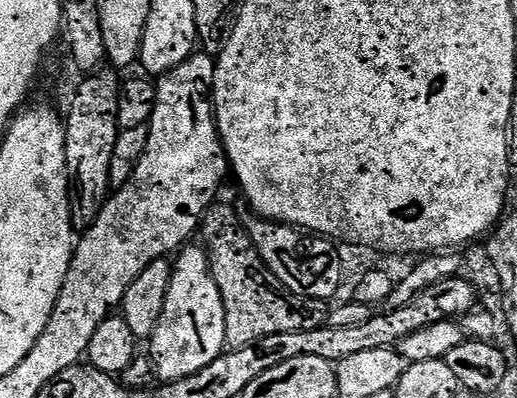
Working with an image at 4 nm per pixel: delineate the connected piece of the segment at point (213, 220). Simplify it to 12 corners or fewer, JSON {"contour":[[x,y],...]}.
{"contour":[[228,204],[198,229],[226,345],[325,327],[326,304],[266,266]]}

